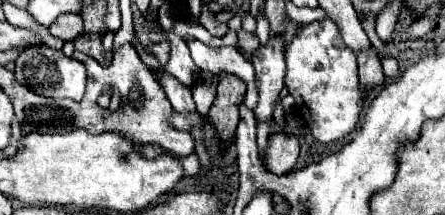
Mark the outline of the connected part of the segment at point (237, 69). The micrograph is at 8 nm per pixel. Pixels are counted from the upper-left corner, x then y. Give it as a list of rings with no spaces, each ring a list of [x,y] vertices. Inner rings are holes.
[[[187,40],[191,56],[195,60],[195,64],[203,70],[203,72],[211,72],[213,76],[219,76],[221,72],[227,74],[235,74],[241,80],[245,80],[247,84],[247,94],[245,94],[245,106],[249,110],[255,110],[259,94],[255,88],[255,70],[253,64],[249,60],[245,60],[241,56],[241,52],[233,46],[223,46],[223,48],[209,48],[199,40]]]

